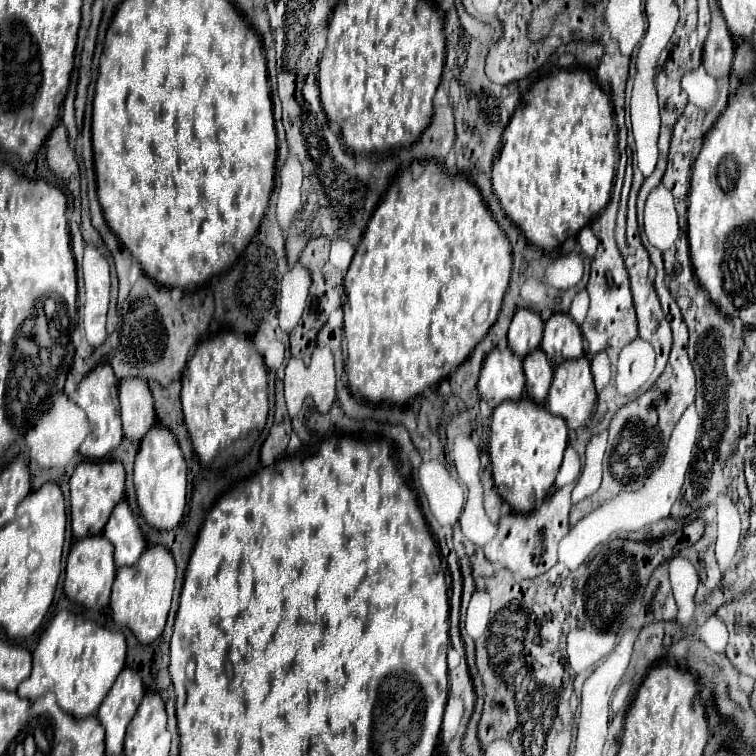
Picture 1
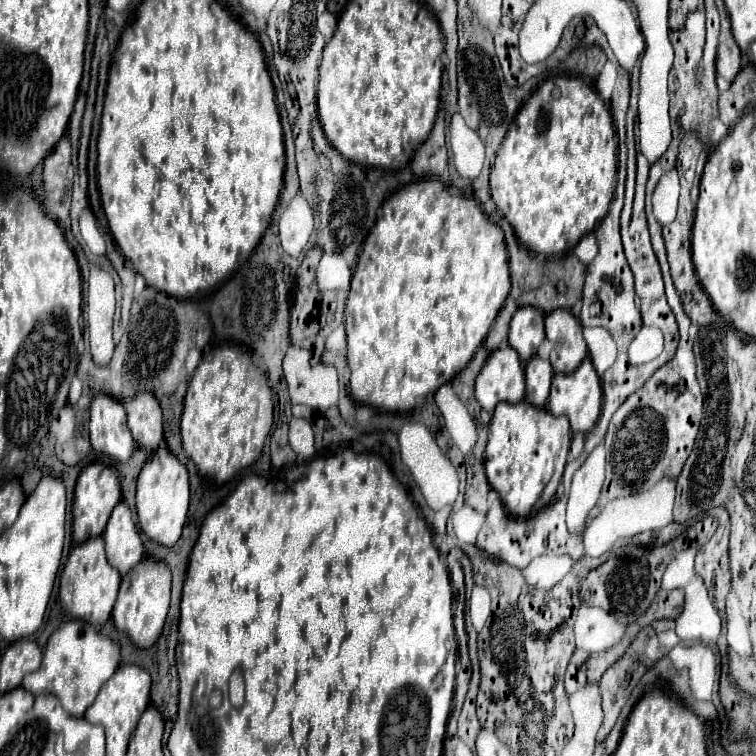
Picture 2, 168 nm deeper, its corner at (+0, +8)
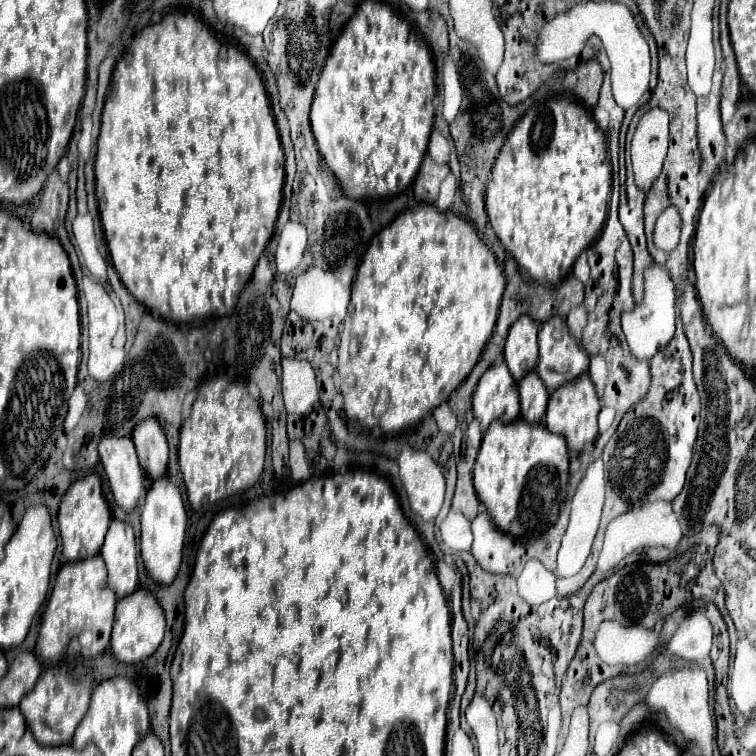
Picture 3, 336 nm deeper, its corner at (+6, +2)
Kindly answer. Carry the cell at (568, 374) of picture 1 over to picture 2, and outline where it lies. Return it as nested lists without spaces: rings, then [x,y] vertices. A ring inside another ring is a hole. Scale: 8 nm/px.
[[[586,357],[582,361],[582,367],[578,367],[578,371],[572,371],[570,375],[554,375],[550,397],[548,397],[548,409],[552,415],[566,415],[570,419],[570,427],[574,433],[576,431],[588,433],[598,419],[600,397],[602,397],[600,377],[598,377],[592,361]]]

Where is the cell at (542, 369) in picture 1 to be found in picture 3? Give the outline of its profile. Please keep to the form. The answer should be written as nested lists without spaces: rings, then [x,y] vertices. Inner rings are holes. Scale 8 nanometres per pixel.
[[[536,371],[528,373],[520,383],[518,383],[518,393],[520,393],[520,413],[522,419],[528,423],[540,423],[546,403],[548,403],[548,391],[540,377],[536,377]]]

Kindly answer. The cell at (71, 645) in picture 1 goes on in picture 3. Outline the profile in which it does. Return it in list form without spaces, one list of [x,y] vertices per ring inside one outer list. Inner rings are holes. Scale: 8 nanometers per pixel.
[[[76,665],[74,671],[68,671],[66,667],[46,669],[40,675],[40,681],[32,689],[32,693],[28,693],[20,703],[20,711],[26,719],[26,727],[42,745],[70,743],[80,719],[88,711],[92,691],[94,691],[94,681],[86,675],[84,665]]]

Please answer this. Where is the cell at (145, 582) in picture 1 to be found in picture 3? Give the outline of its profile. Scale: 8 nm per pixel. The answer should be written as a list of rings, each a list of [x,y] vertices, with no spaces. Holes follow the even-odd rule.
[[[138,589],[136,593],[132,593],[132,597],[124,597],[118,601],[116,605],[116,621],[112,627],[112,655],[120,661],[120,663],[138,663],[148,659],[160,645],[162,637],[164,637],[164,611],[158,605],[156,597],[144,589]]]

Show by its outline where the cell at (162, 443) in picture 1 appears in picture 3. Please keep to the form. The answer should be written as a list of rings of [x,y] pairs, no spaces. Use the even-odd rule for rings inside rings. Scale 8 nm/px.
[[[162,477],[152,481],[152,487],[146,493],[144,505],[140,509],[142,519],[142,541],[140,541],[140,555],[148,575],[158,585],[170,585],[176,579],[176,573],[182,563],[182,549],[184,549],[184,535],[186,535],[186,509],[182,501],[180,489],[168,479]]]

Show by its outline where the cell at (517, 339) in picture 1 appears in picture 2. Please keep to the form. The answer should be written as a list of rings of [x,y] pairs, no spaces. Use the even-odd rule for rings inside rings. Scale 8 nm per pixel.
[[[520,307],[510,323],[508,343],[518,351],[520,361],[526,363],[544,341],[544,313],[538,307]]]

